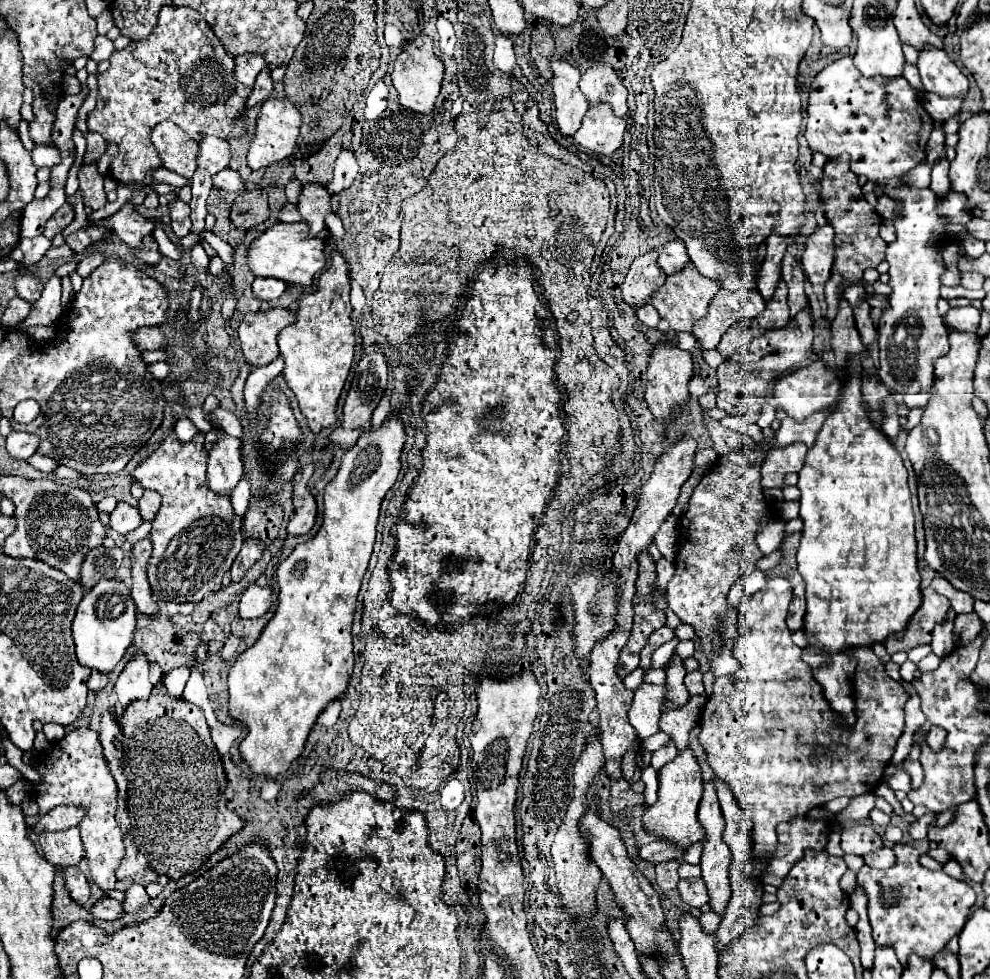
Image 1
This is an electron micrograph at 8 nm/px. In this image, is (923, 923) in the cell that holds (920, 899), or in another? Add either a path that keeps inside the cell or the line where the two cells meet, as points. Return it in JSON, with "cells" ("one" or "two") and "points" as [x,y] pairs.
{"cells":"one","points":[[926,907]]}

